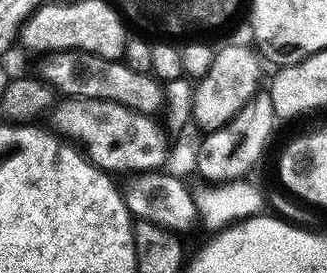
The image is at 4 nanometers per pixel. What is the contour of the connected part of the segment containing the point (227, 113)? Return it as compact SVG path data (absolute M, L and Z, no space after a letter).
M227 43L216 50L209 73L194 84L192 93L192 113L190 118L203 133L221 129L260 90L259 63L261 59L250 46L243 43Z

